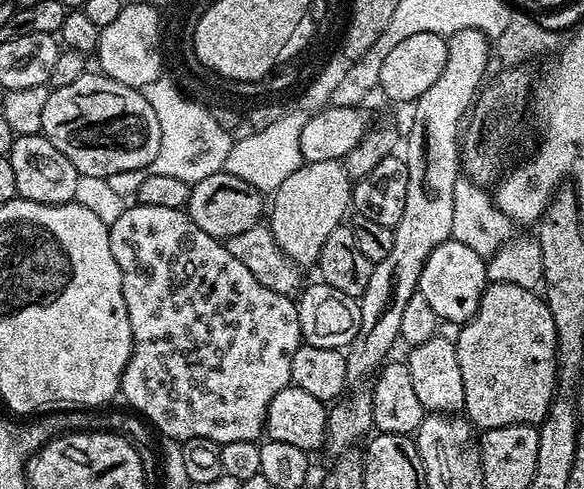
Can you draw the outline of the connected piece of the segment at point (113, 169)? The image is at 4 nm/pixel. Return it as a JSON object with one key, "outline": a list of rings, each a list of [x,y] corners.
{"outline":[[[85,73],[71,85],[49,90],[42,109],[42,133],[87,178],[107,181],[112,174],[151,165],[158,156],[162,135],[150,102],[140,89],[122,85],[102,73],[92,74]]]}

